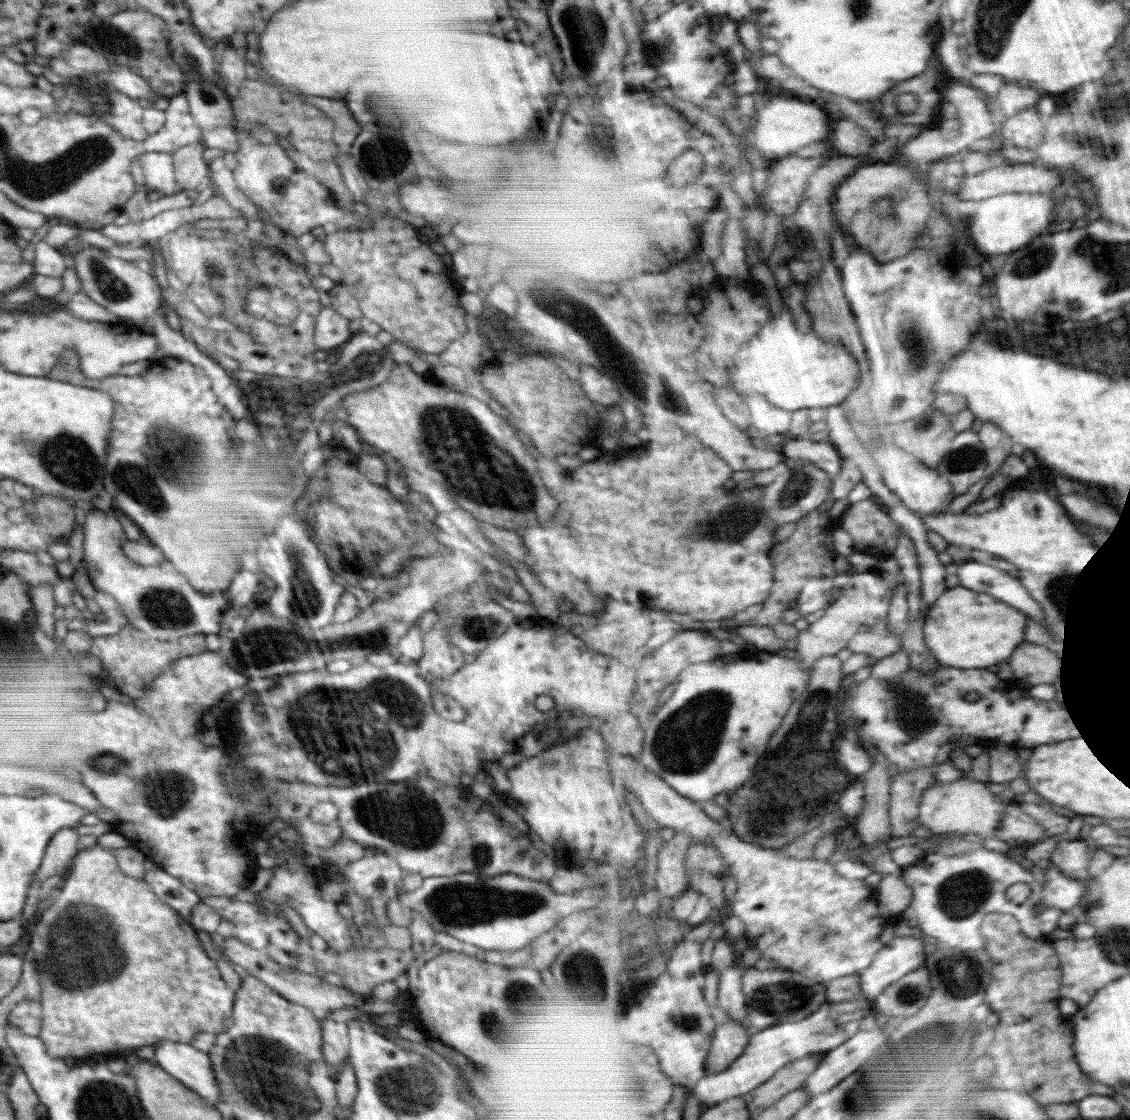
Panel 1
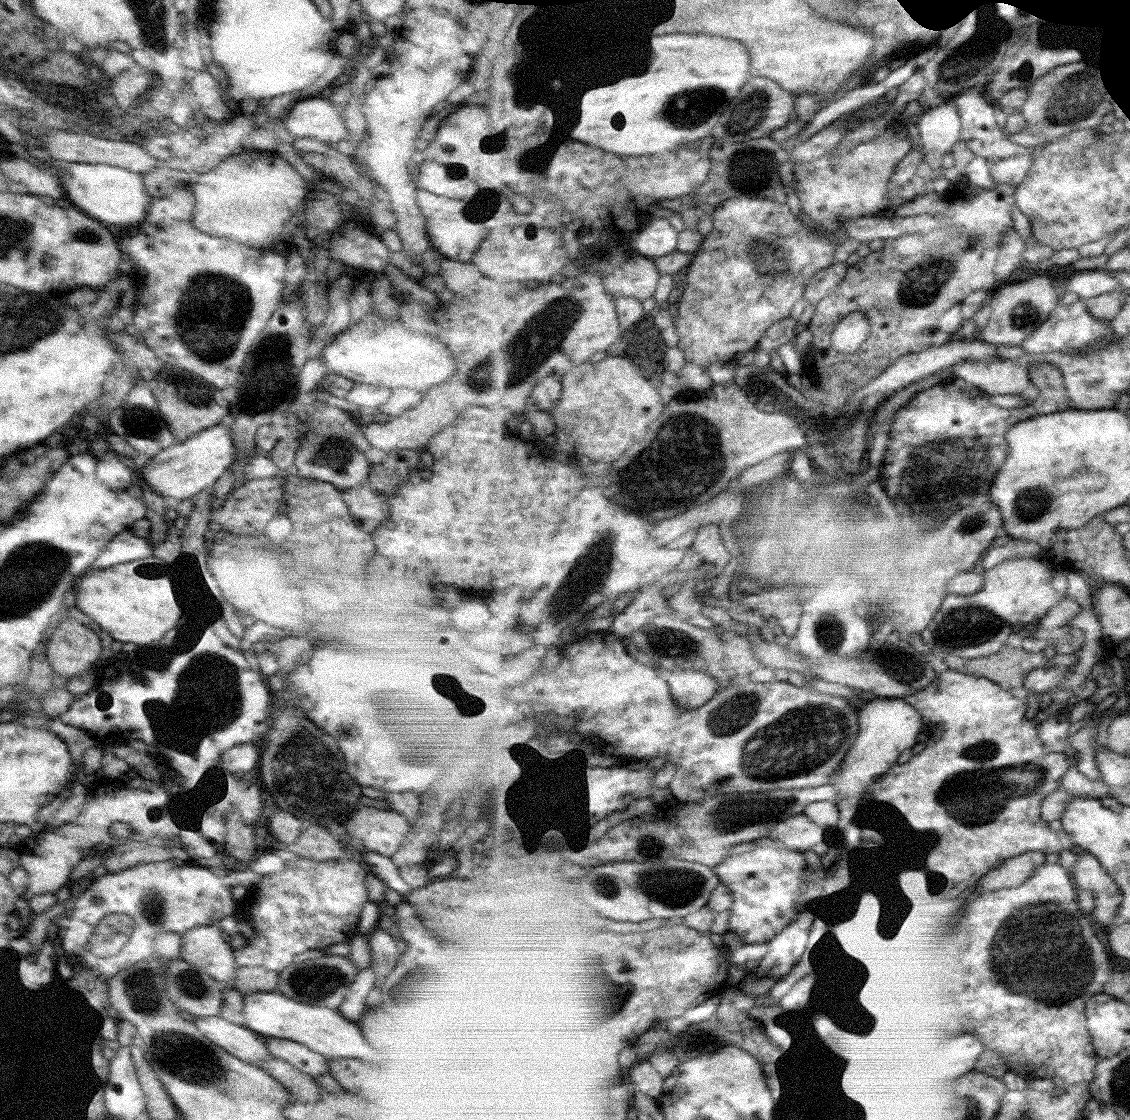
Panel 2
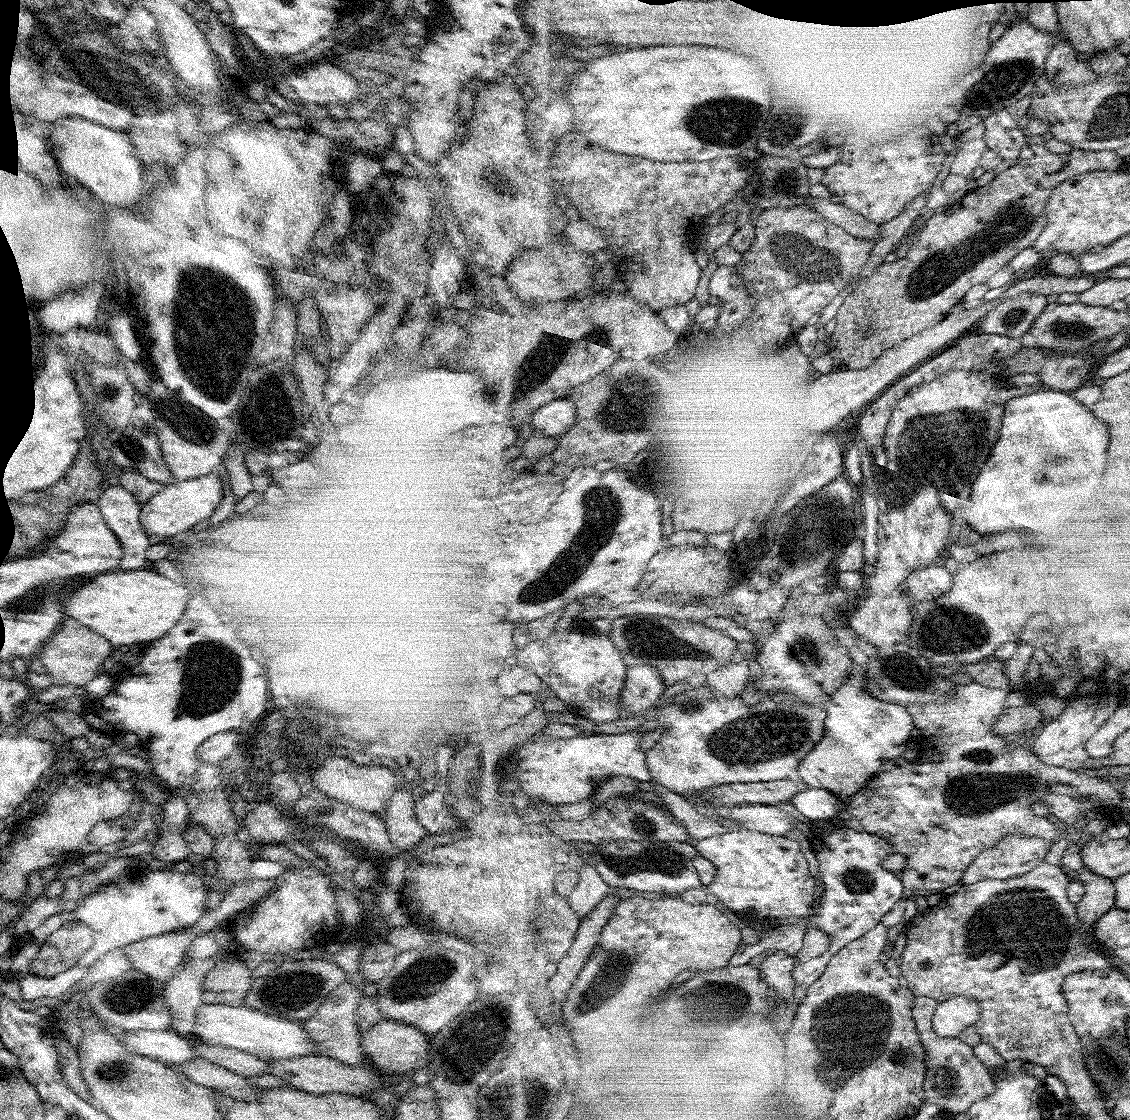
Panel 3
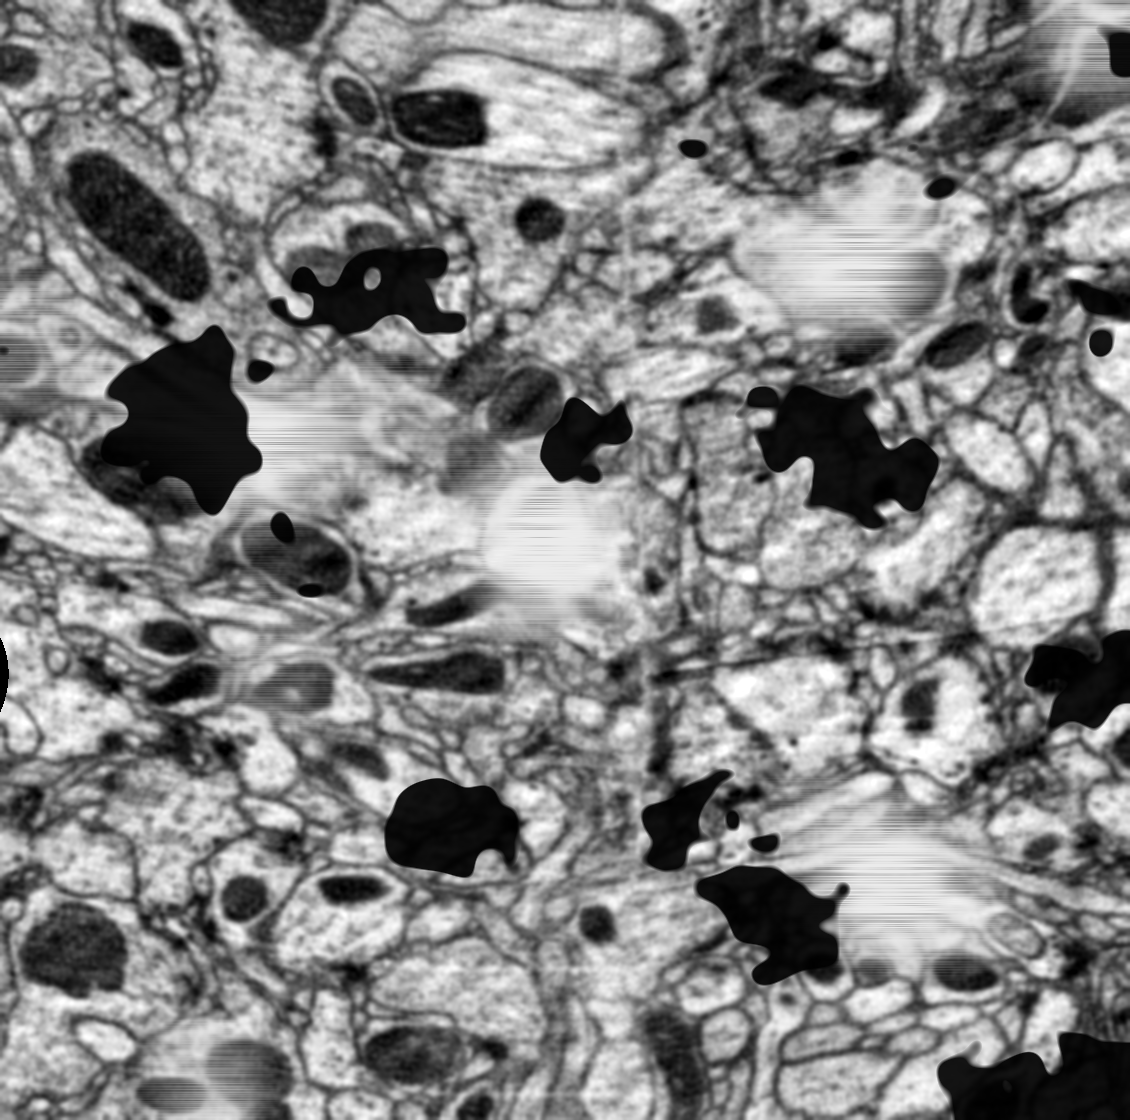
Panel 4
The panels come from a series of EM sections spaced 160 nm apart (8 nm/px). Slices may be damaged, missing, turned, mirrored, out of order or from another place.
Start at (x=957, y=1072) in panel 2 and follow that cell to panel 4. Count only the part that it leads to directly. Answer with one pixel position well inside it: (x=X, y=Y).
(x=111, y=1045)

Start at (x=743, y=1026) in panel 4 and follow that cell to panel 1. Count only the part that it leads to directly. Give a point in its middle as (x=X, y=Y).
(x=732, y=1041)

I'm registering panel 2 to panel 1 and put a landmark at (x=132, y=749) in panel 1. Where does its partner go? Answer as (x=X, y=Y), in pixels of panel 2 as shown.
(x=1012, y=757)

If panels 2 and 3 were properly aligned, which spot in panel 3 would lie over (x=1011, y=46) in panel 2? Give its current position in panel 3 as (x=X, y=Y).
(x=1048, y=71)

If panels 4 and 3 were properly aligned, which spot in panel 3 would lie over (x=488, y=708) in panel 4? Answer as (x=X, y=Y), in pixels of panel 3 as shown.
(x=623, y=675)

